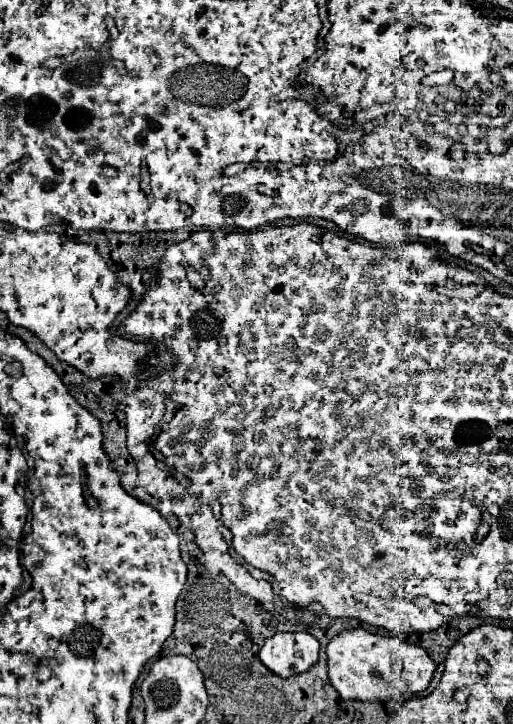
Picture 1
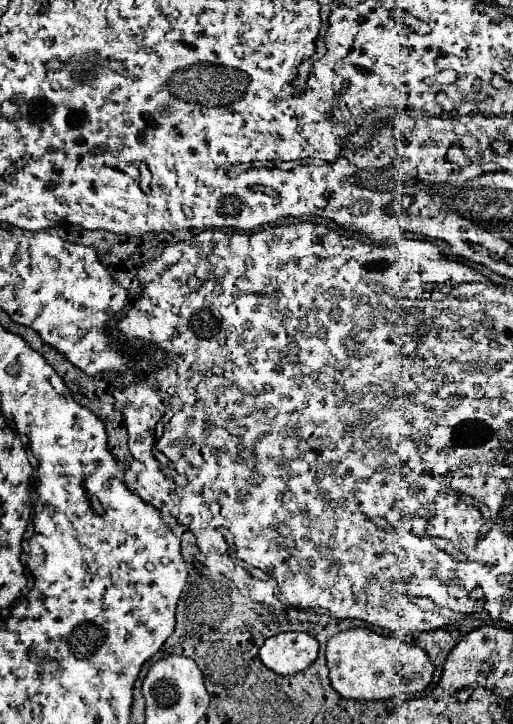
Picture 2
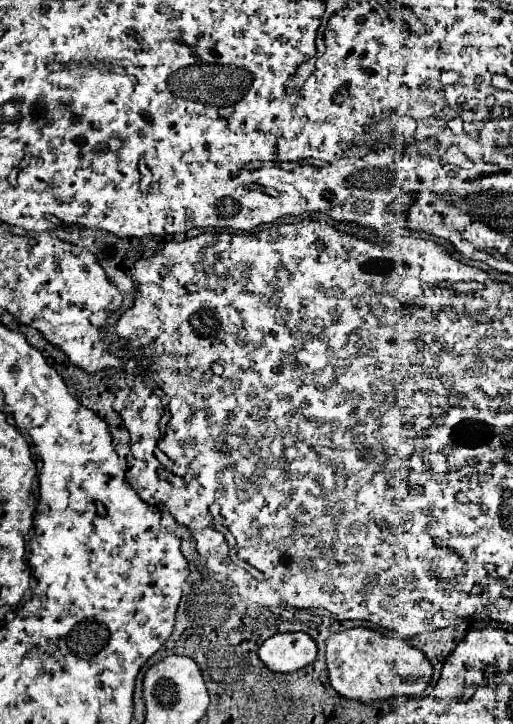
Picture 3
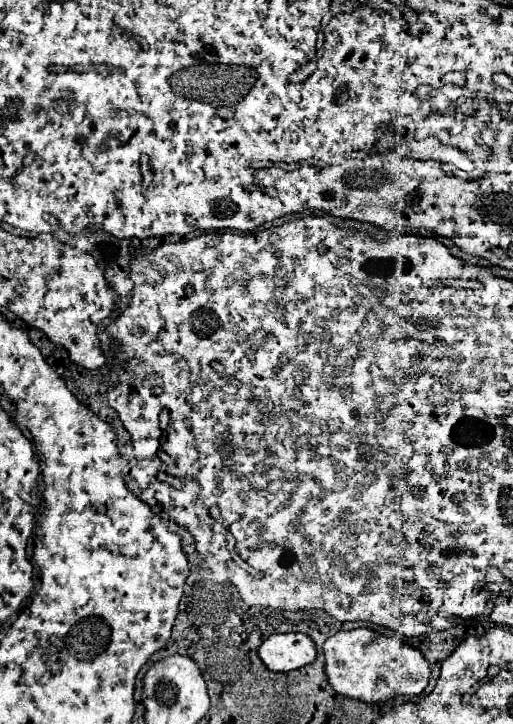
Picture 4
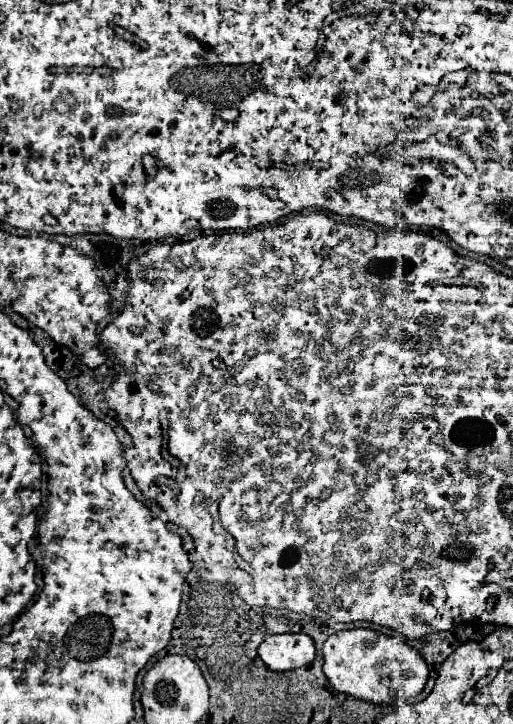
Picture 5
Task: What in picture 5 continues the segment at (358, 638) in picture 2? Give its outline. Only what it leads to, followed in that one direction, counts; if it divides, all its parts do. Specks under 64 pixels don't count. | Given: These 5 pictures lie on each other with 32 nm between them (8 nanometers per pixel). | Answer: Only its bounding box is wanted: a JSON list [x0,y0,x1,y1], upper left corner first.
[324,628,428,704]

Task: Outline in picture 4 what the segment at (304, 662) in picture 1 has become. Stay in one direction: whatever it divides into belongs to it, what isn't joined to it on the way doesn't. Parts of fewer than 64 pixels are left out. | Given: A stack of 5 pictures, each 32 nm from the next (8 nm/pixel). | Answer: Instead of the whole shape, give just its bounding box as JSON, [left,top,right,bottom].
[258,632,316,672]

